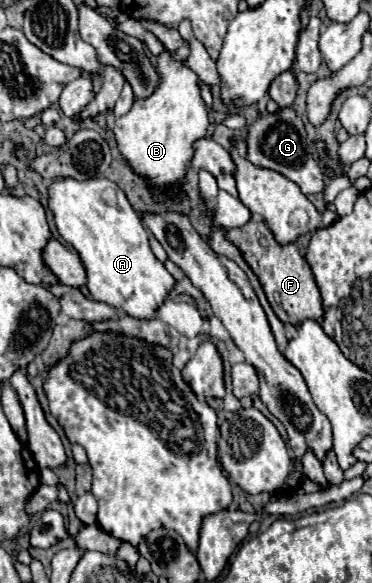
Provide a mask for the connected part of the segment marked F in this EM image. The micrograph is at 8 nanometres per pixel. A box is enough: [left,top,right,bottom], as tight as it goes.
[226,217,322,325]

